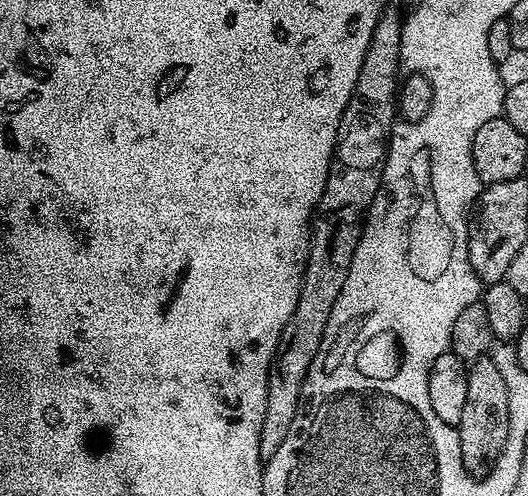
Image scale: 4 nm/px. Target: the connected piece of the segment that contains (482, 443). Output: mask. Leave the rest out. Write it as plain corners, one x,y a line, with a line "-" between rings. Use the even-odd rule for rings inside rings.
491,358
476,360
468,367
469,390
465,397
465,410
457,425
463,465
476,478
482,478
495,467
503,449
507,447
507,435
511,425
512,412
509,410
509,397
506,383
501,378

